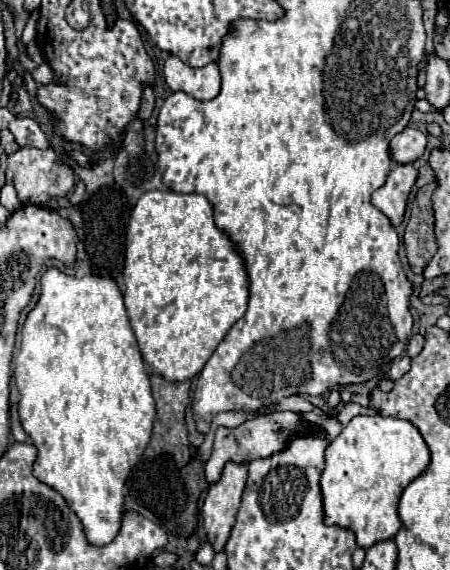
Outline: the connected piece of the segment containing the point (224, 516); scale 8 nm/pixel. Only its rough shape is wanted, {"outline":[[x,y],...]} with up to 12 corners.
{"outline":[[225,463],[203,501],[207,541],[221,551],[241,503],[247,463]]}

